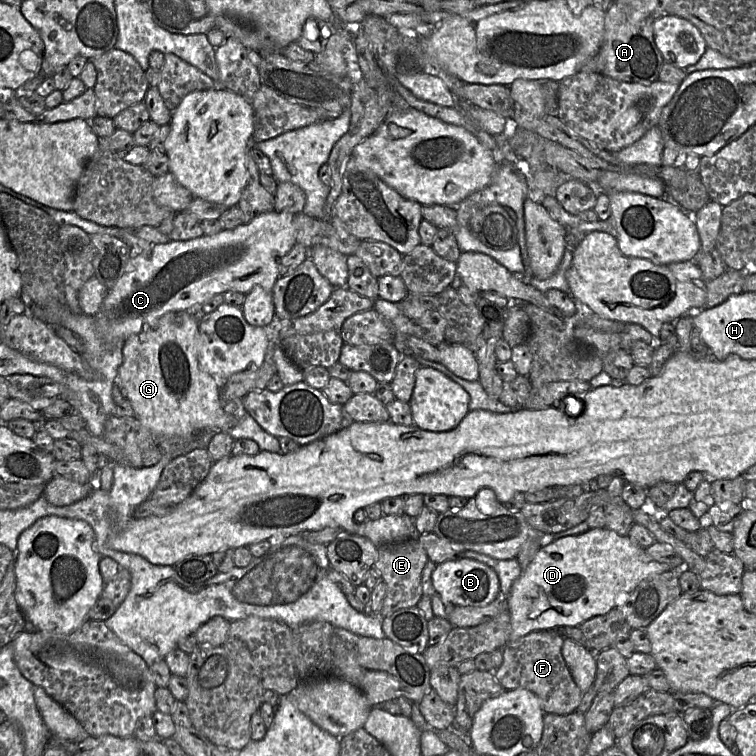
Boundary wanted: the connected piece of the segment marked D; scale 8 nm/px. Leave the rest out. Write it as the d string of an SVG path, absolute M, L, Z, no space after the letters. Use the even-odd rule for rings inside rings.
M590 528L581 534L562 537L541 547L533 560L512 585L507 596L510 613L508 642L516 641L529 633L556 630L561 626L579 626L586 620L608 613L616 607L616 596L621 592L632 593L644 579L654 574L673 570L668 564L654 561L645 549L628 536L604 528Z

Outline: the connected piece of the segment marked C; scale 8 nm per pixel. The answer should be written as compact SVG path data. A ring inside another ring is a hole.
M275 211L260 214L247 224L242 224L233 230L223 229L218 234L212 236L204 235L199 238L187 241L170 240L164 244L156 244L152 247L150 253L148 251L143 251L142 254L130 258L123 275L115 283L115 285L107 291L100 311L94 316L96 319L98 319L98 331L102 335L104 341L108 343L108 345L122 346L128 337L139 334L148 328L154 327L163 315L169 312L193 311L217 294L224 294L225 292L232 291L246 295L256 286L263 288L267 293L271 293L275 282L280 277L278 271L279 262L281 258L284 257L295 244L296 237L294 228L294 215L288 212L277 213Z

